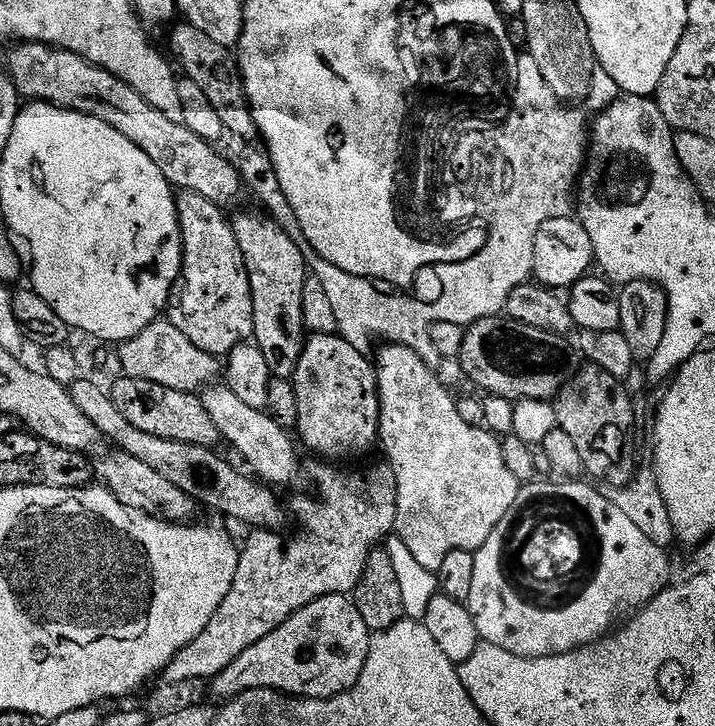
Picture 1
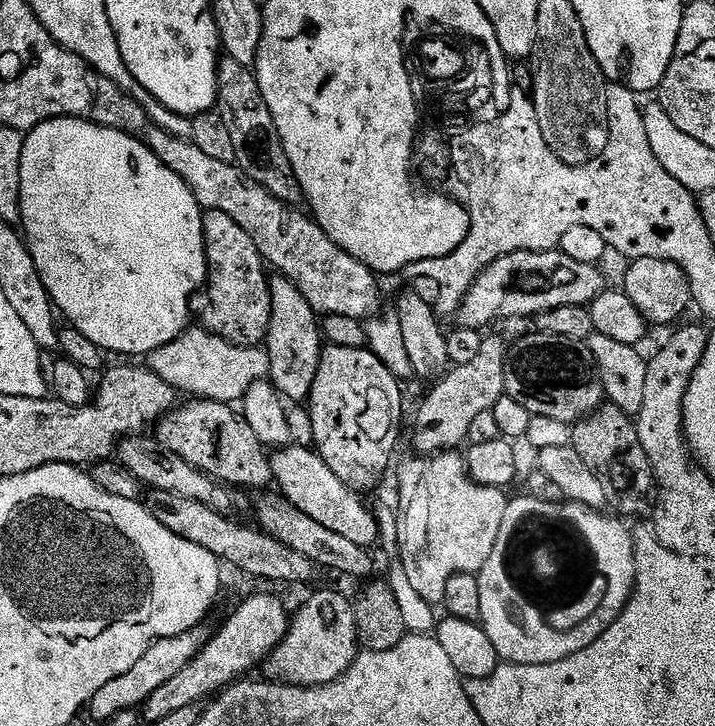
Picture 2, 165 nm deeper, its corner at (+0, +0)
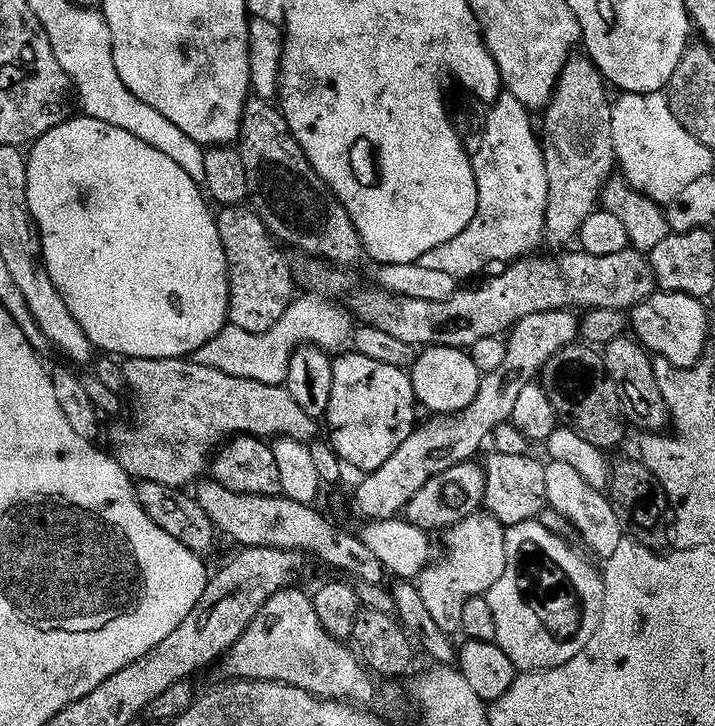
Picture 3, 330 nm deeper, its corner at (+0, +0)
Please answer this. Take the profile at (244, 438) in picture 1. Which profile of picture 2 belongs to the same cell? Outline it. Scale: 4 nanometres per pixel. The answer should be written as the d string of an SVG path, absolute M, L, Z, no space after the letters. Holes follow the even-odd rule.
M277 448L271 453L272 478L279 495L283 496L301 512L314 518L321 526L342 534L348 541L356 542L366 549L373 547L380 538L379 523L376 514L367 504L364 505L361 493L354 491L312 448Z

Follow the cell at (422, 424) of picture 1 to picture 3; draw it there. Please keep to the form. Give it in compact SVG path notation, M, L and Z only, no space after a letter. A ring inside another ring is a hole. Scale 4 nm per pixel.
M477 514L447 529L442 539L448 547L448 557L432 562L418 577L418 587L426 607L441 630L449 634L460 632L462 610L475 596L487 597L488 591L506 574L506 528L489 514Z

